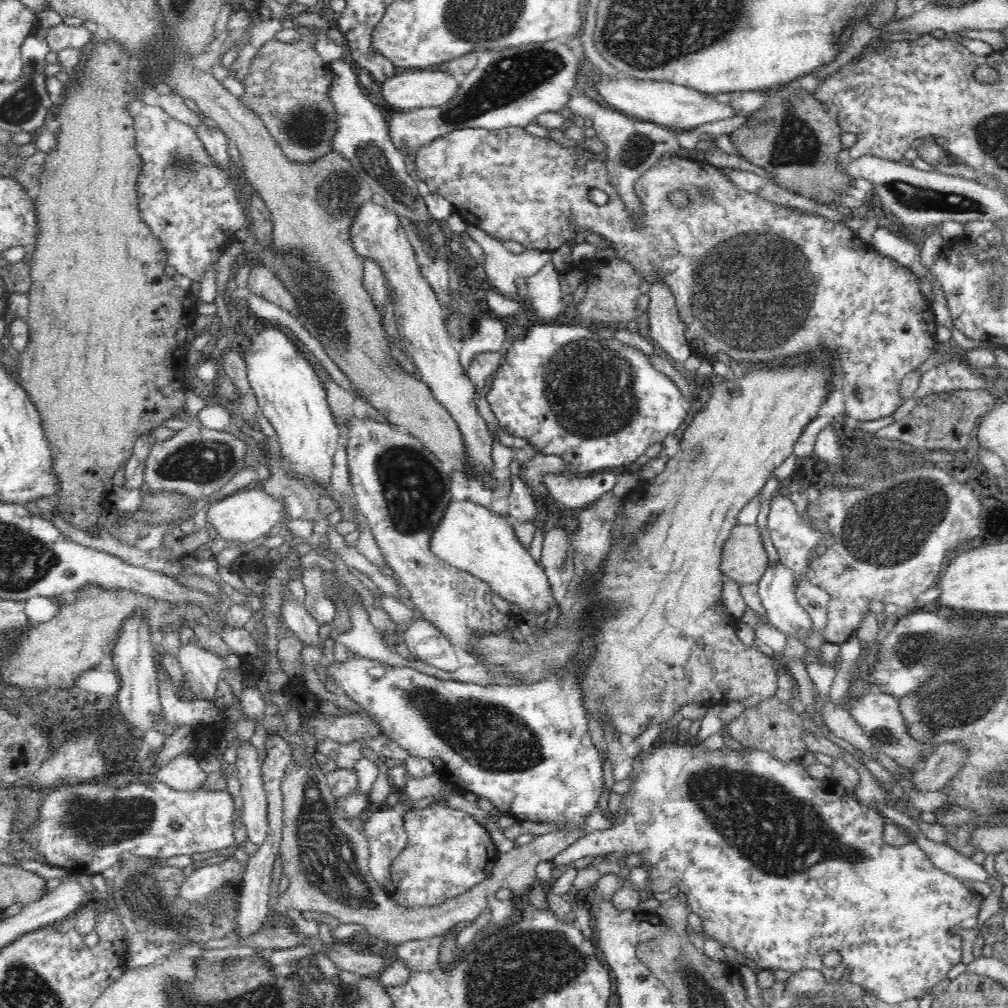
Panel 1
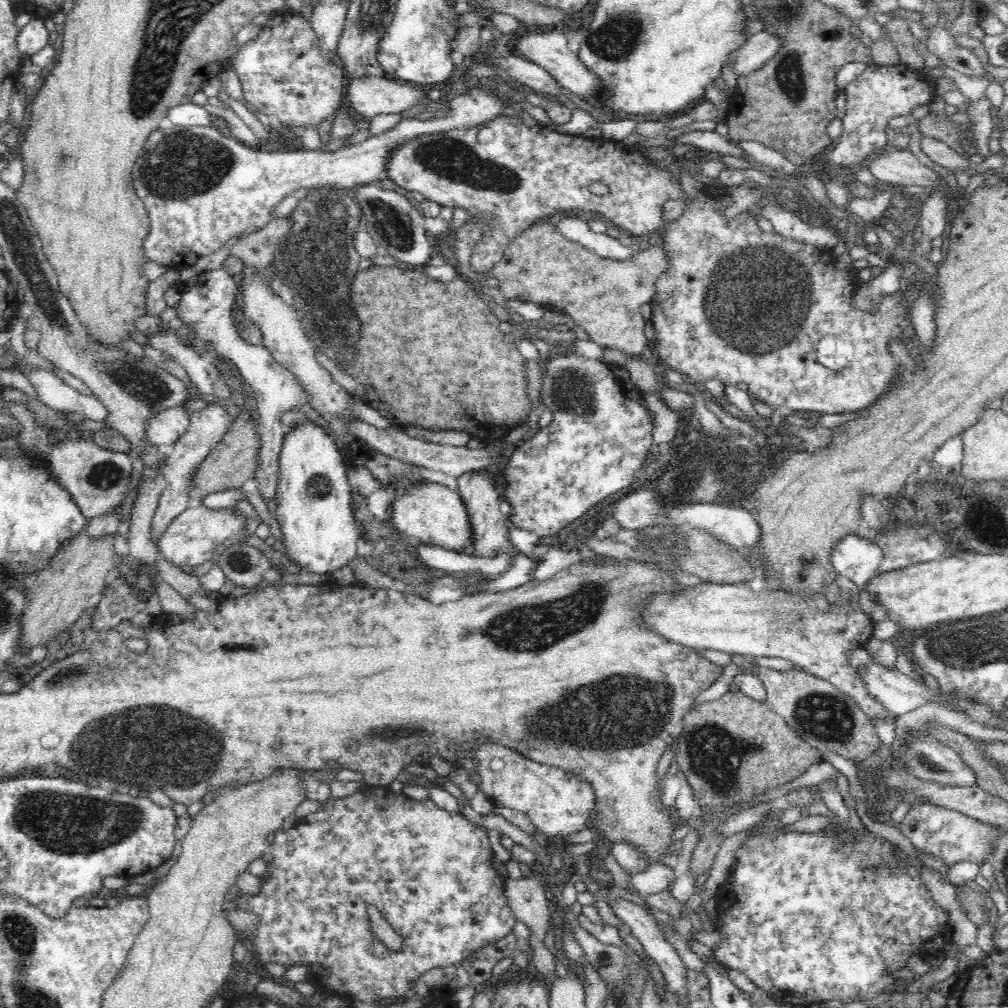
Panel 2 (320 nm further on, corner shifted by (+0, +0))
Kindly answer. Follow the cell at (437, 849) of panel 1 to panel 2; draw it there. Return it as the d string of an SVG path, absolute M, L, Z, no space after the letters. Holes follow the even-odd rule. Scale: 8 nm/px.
M365 784L351 795L342 798L330 797L322 806L314 813L300 817L300 822L290 826L288 830L292 830L292 856L288 856L290 846L286 844L286 838L272 838L266 848L266 854L272 854L272 861L267 863L268 874L264 874L260 878L262 888L260 894L256 896L240 896L235 895L230 902L232 912L250 912L260 919L258 926L253 930L252 940L246 938L247 945L252 953L258 954L258 964L283 964L287 969L291 966L309 966L309 975L306 981L310 981L315 985L321 984L321 990L327 996L339 996L347 999L349 1002L367 1002L374 1006L380 1004L392 1004L395 1001L401 1001L407 998L408 990L412 990L410 984L420 978L422 974L426 974L432 968L438 966L452 966L458 964L460 960L470 957L475 951L482 949L488 944L493 944L503 940L516 924L516 918L510 906L508 906L504 897L504 884L500 872L494 868L492 860L494 860L494 851L488 841L488 835L485 829L480 829L477 825L467 820L460 812L449 812L444 810L430 798L424 800L414 800L408 798L403 792L394 793L390 787L374 786ZM368 906L376 906L380 910L380 914L394 924L396 934L402 936L404 944L398 952L392 952L388 946L384 946L374 930L372 930L372 922L368 916Z

